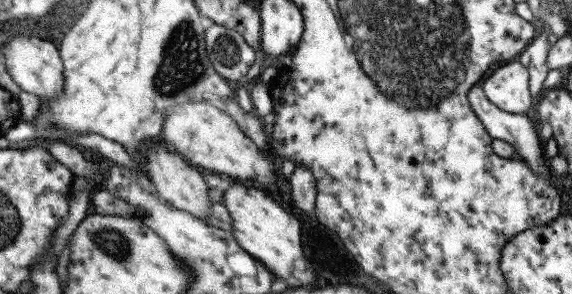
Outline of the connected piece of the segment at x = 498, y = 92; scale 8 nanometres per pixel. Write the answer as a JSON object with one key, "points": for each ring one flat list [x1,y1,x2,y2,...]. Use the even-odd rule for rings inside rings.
{"points":[[517,59,492,68,481,85,487,98,505,112,526,114,533,106,528,70]]}

